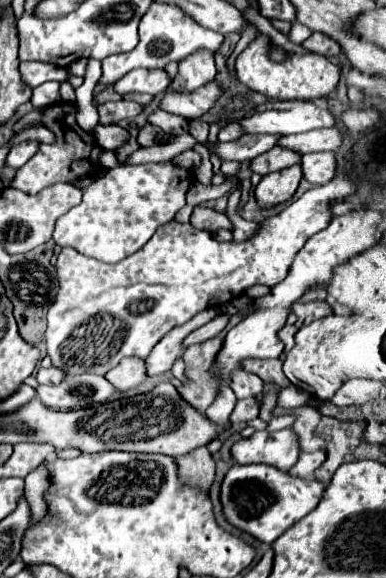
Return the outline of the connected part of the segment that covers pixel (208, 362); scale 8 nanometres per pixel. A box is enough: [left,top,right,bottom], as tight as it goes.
[178,338,220,412]

